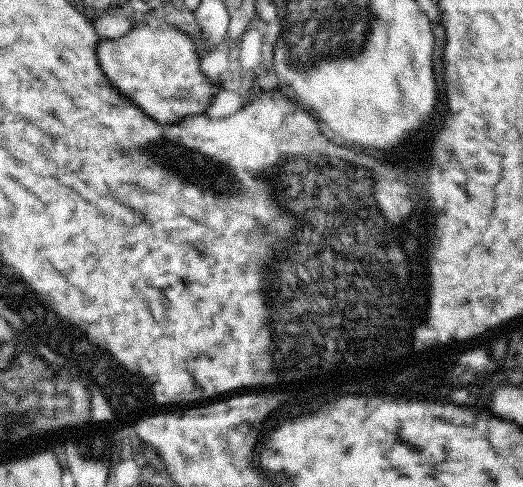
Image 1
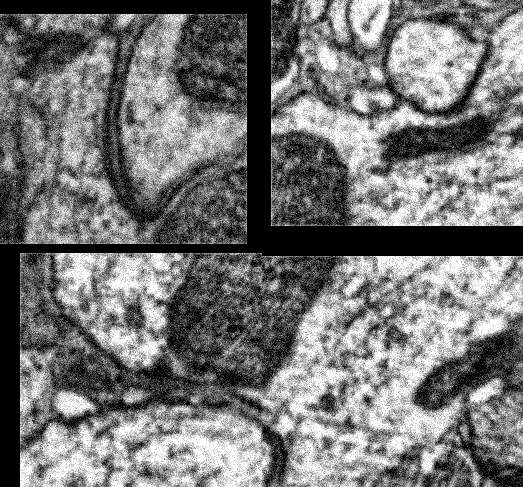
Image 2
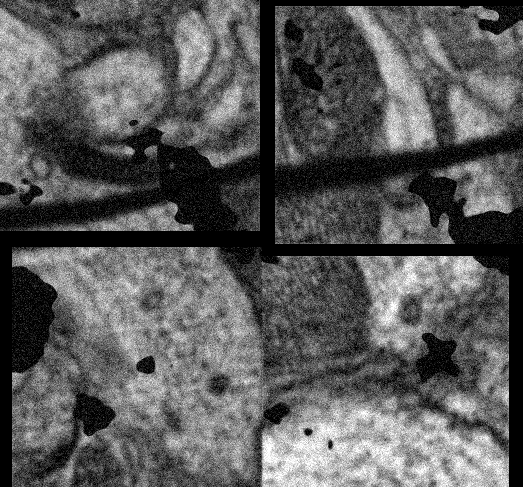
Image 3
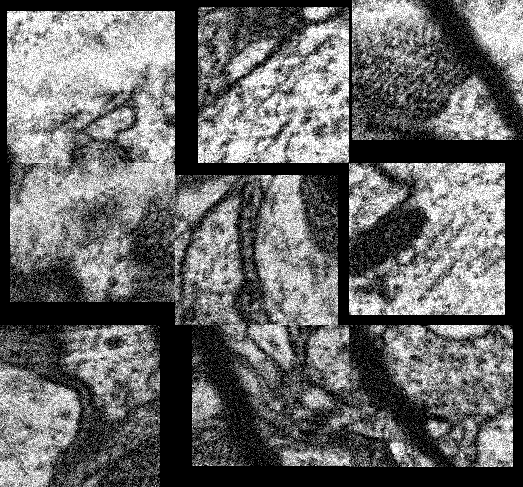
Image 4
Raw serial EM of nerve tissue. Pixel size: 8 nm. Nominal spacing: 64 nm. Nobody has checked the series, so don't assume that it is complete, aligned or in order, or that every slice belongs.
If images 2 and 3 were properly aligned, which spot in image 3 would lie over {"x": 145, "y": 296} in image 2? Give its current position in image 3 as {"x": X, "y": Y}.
{"x": 398, "y": 290}

